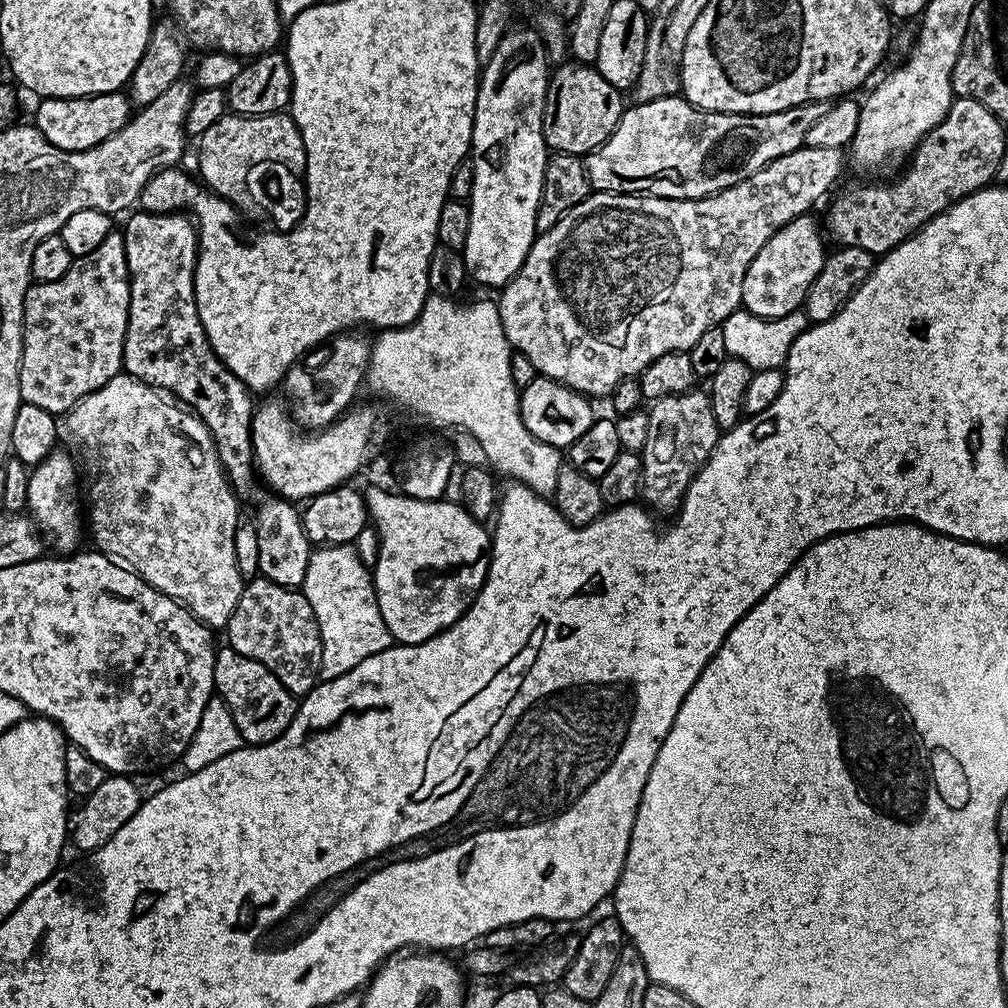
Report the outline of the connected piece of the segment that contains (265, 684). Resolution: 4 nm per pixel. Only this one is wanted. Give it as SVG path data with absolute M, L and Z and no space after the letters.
M224 646L217 651L214 682L215 695L226 702L234 718L234 726L238 726L240 739L245 745L273 744L296 717L297 697L290 690L286 690L286 686L278 682L275 674L262 666L262 662L254 662L254 658L238 654L238 650Z

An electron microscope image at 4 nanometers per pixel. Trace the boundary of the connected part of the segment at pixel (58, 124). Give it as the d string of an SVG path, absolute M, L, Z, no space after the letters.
M123 91L107 92L97 96L79 96L78 98L41 99L36 108L34 126L58 150L85 152L110 138L118 130L127 126L134 108L129 97Z

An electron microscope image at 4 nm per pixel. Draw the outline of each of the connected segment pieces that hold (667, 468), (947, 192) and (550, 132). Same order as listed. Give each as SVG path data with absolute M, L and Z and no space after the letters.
M704 390L663 396L647 409L647 414L650 418L650 431L646 437L646 446L640 453L640 496L653 513L675 513L684 503L684 495L694 477L699 474L700 467L712 456L712 451L721 438L722 429L718 422L714 422L714 410L710 410L710 398Z
M970 98L953 99L944 121L934 130L930 130L926 138L922 138L922 142L907 161L903 169L905 172L893 184L868 184L865 188L852 188L841 196L831 197L833 200L828 208L827 235L831 239L833 236L837 240L835 242L837 245L845 248L861 248L877 258L883 256L885 252L894 250L901 242L926 227L940 212L993 183L998 162L1002 162L1002 146L1006 142L1004 128L1005 125L1001 120L990 114L990 110L982 106L982 102L974 102Z
M575 62L567 63L557 72L555 69L548 81L548 93L544 103L544 141L552 152L565 152L583 158L598 146L602 146L602 142L606 142L610 134L614 134L620 115L626 107L626 101L620 97L623 96L621 89L610 86L610 82L606 82L606 78L602 78L602 74L596 71L595 67Z

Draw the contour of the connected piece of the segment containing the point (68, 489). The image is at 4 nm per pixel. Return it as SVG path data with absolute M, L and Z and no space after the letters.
M63 450L51 452L41 464L35 465L29 471L27 511L50 544L52 539L53 546L58 550L57 553L72 554L81 547L82 488L81 485L79 488L78 485L72 484L76 480L76 472L78 476L78 468L73 457L67 451L65 452Z

